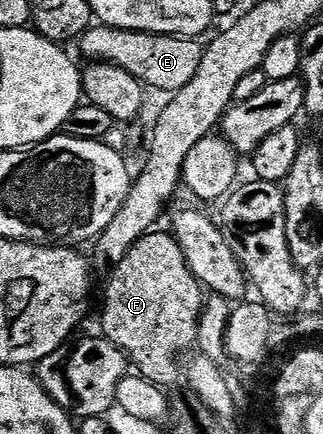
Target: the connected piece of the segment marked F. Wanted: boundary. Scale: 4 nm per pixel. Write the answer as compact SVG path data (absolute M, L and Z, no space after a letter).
M148 233L125 253L123 260L114 264L110 272L111 280L107 283L107 292L103 295L103 331L102 338L122 349L124 355L133 364L134 370L158 387L170 388L170 383L181 379L181 363L179 358L187 346L197 340L199 315L203 311L205 291L195 274L185 261L185 253L181 253L181 245L177 245L174 235L164 233L155 235Z

